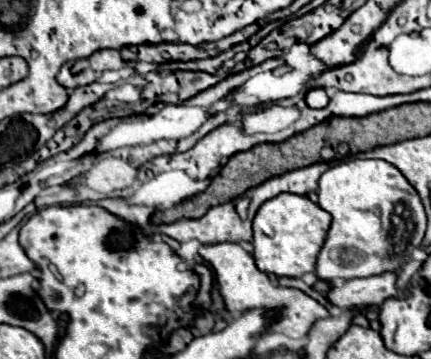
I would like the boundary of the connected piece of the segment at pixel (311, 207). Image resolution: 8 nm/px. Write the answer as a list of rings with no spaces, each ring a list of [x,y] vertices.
[[[280,193],[278,197],[266,201],[254,217],[252,245],[256,267],[278,277],[302,277],[304,273],[312,273],[316,267],[316,257],[330,229],[330,219],[332,217],[324,209],[302,195]]]

